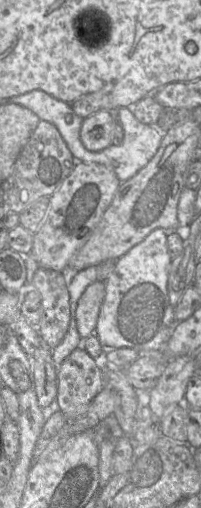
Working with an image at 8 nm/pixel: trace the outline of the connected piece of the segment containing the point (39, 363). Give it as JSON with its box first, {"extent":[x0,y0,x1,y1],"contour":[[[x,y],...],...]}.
{"extent":[33,344,57,408],"contour":[[[43,344],[33,361],[34,387],[41,408],[48,408],[57,397],[57,370],[52,359],[52,349]]]}

